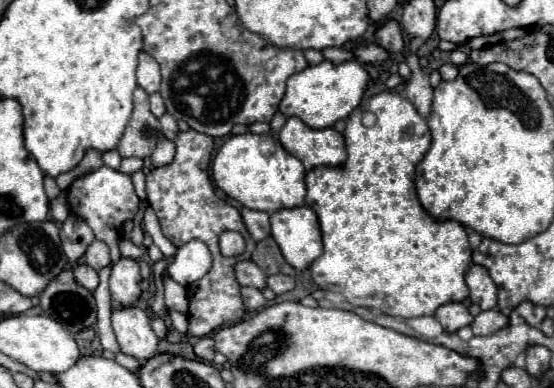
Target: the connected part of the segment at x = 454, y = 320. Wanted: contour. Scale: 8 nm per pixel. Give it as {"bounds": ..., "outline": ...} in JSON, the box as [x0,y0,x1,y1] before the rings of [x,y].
{"bounds":[435,302,473,332],"outline":[[[447,302],[439,306],[435,312],[435,318],[445,332],[457,332],[461,326],[467,326],[473,322],[473,316],[461,302]]]}

